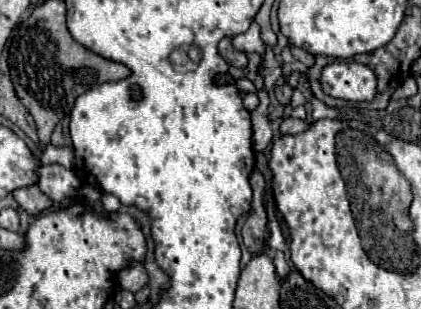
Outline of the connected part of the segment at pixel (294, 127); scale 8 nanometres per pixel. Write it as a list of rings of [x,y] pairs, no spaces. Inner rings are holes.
[[[284,119],[282,121],[282,125],[280,125],[280,131],[286,135],[286,133],[290,133],[290,135],[296,135],[296,133],[302,133],[304,129],[306,129],[308,125],[304,123],[304,121],[300,121],[300,119]],[[304,125],[304,127],[302,127]]]

